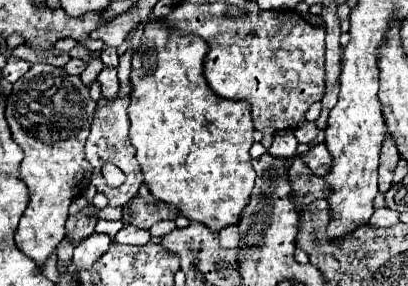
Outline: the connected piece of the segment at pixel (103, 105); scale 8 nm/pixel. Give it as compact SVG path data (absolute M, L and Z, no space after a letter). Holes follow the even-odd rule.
M130 93L124 95L124 97L118 95L114 99L100 97L100 101L96 105L96 111L94 111L94 121L92 121L92 127L90 127L90 137L86 139L86 159L94 167L94 171L92 171L92 185L108 197L108 205L112 205L112 207L124 207L138 193L138 187L144 183L140 165L136 161L134 147L132 147L130 137L128 137L128 127L130 127L128 115L126 115L128 105L130 105ZM112 157L114 157L114 165L118 165L126 173L126 183L120 185L120 187L116 187L116 189L108 187L104 183L102 175L100 175L102 163L104 161L112 161Z

